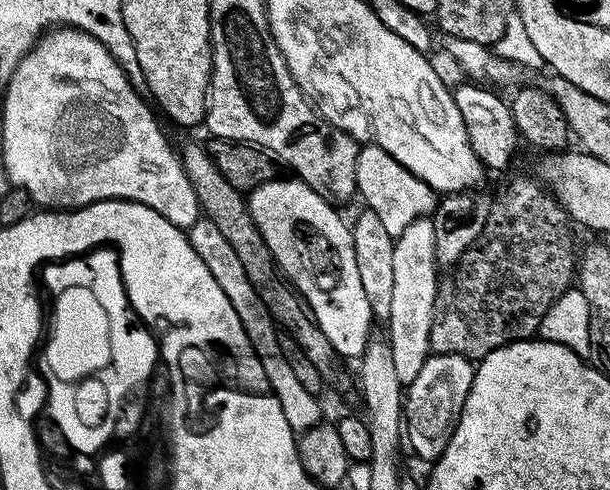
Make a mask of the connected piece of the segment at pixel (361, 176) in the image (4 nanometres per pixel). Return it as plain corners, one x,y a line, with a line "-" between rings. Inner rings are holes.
376,144
362,145
355,160
355,185
363,196
366,207
377,214
393,237
401,235
417,219
428,217
437,203
437,194
426,182
417,179
411,171
401,166
391,154

